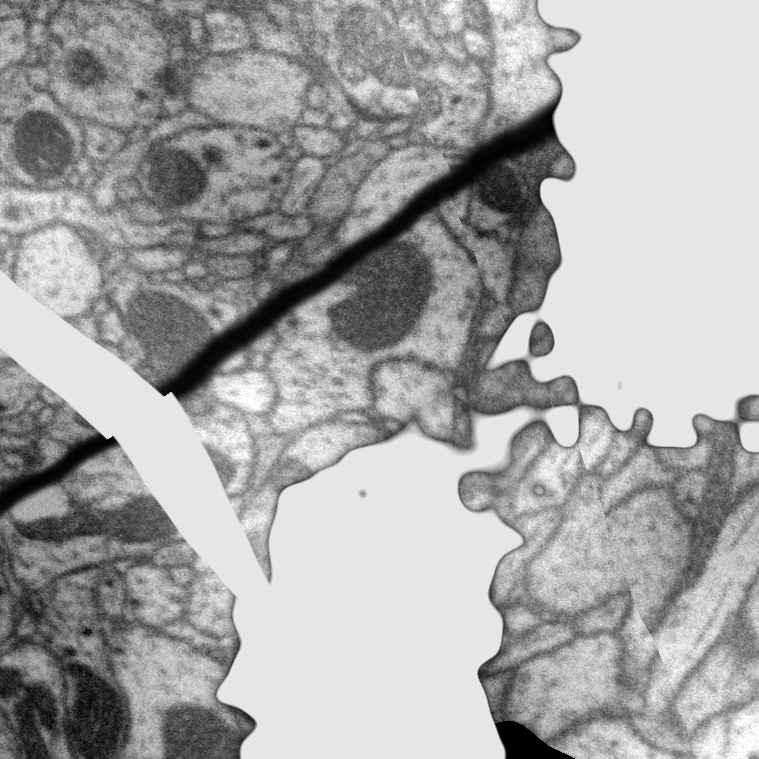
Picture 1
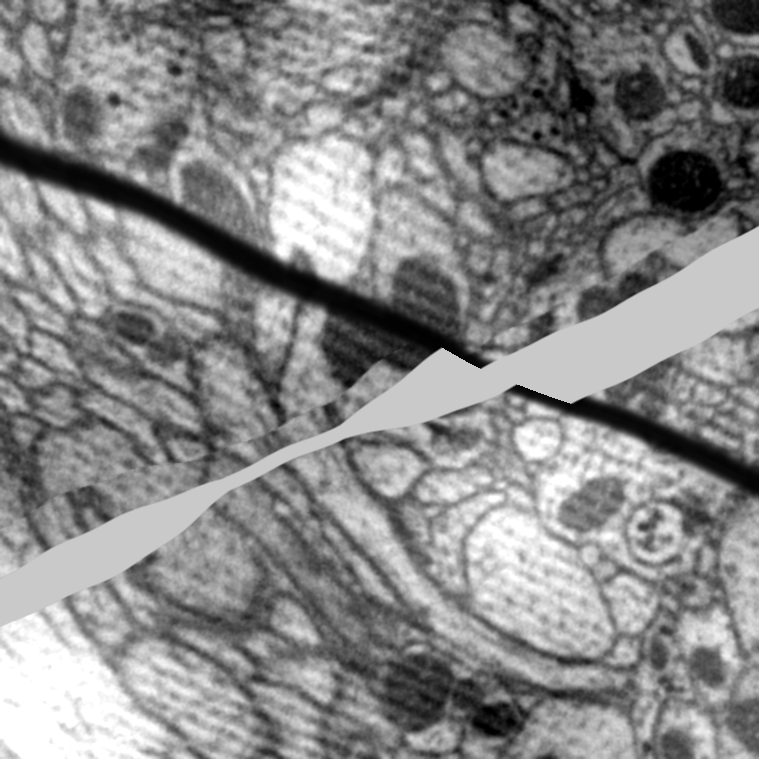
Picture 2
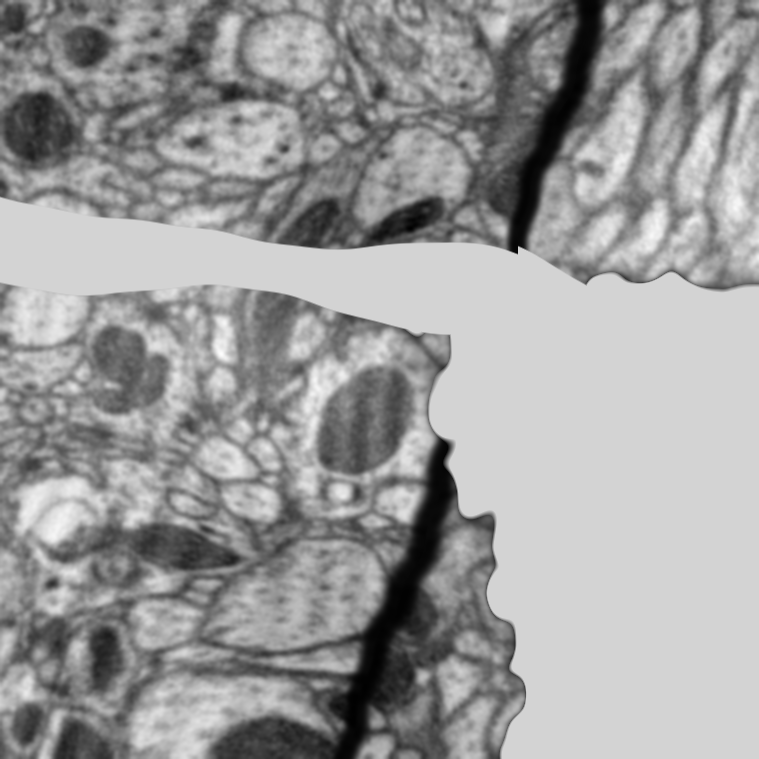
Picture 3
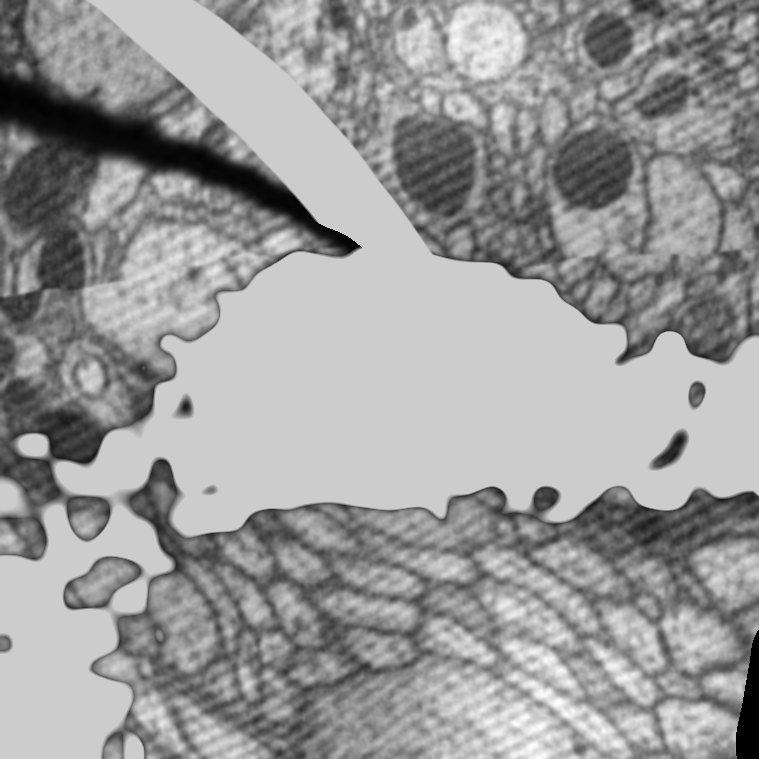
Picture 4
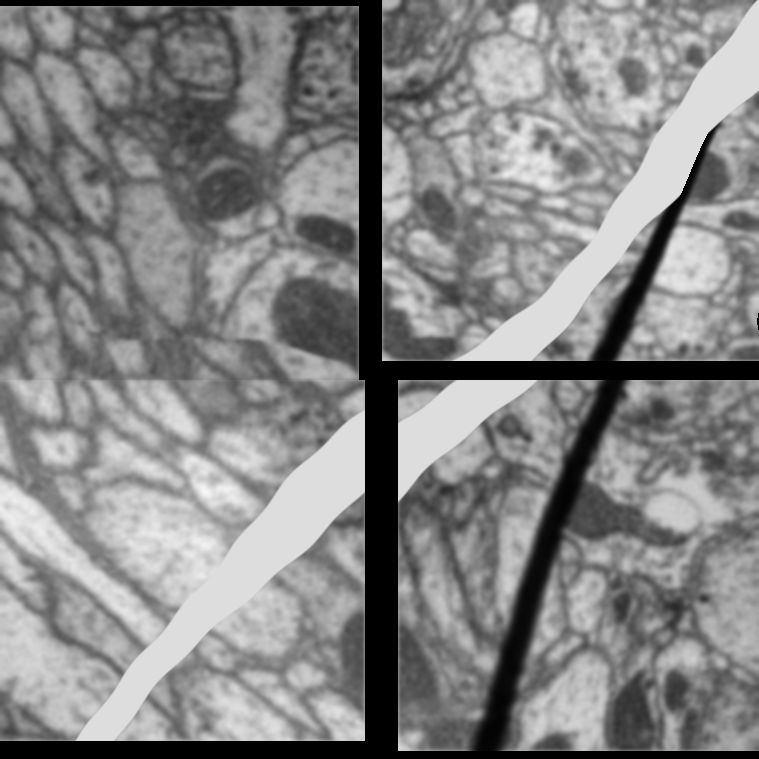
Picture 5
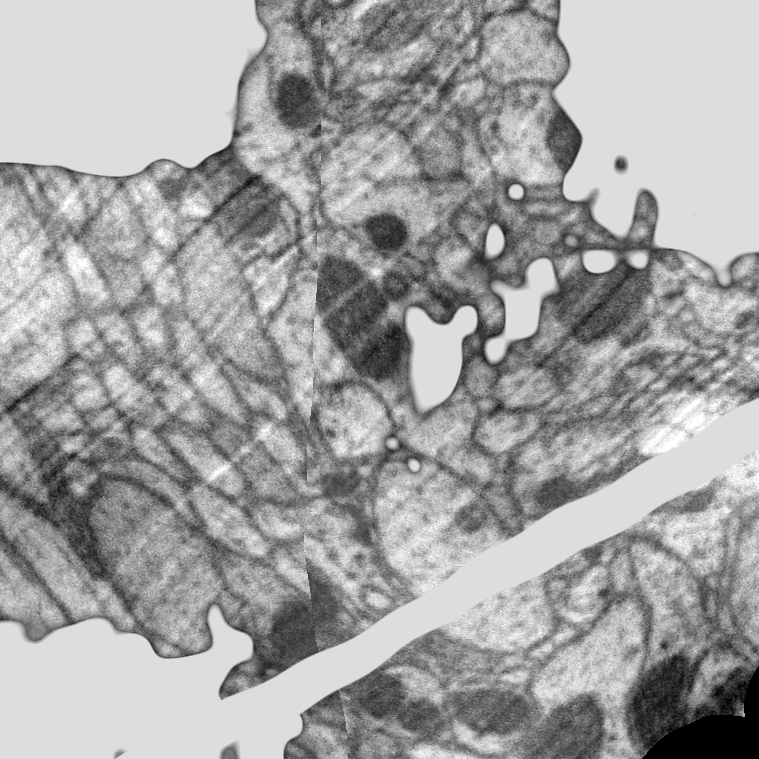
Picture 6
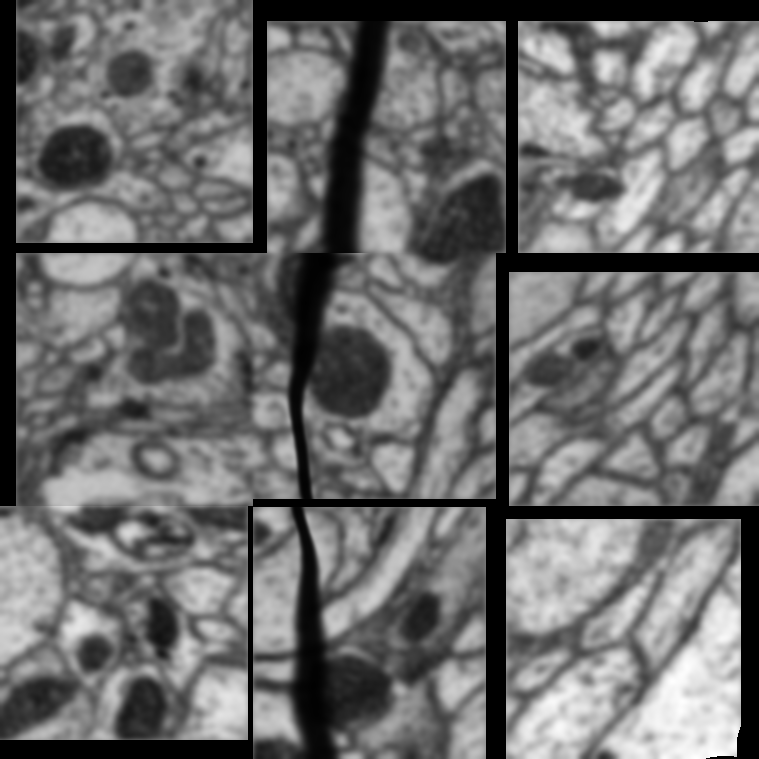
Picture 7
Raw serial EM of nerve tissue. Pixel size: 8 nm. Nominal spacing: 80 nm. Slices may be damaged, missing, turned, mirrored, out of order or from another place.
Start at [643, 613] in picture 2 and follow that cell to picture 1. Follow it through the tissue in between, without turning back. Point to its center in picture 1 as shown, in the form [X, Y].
[154, 600]

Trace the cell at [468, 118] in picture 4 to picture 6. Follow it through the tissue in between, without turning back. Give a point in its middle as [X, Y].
[664, 281]

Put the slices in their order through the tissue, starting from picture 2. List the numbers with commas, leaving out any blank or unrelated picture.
2, 7, 3, 5, 1, 6, 4

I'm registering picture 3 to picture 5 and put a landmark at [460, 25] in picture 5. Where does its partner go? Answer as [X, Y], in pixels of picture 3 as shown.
[341, 22]

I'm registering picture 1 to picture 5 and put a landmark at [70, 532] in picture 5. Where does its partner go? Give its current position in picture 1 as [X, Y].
[716, 531]

